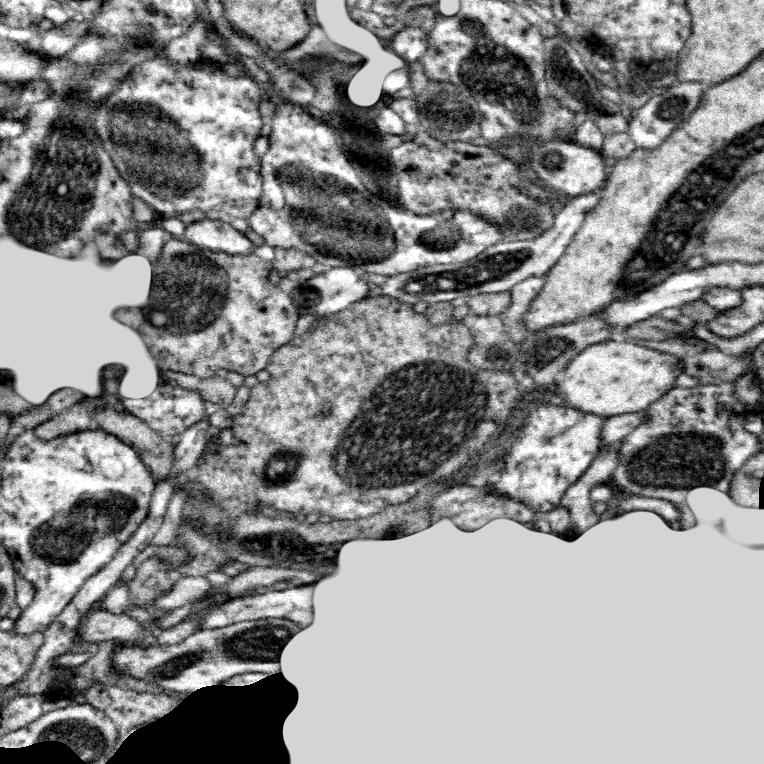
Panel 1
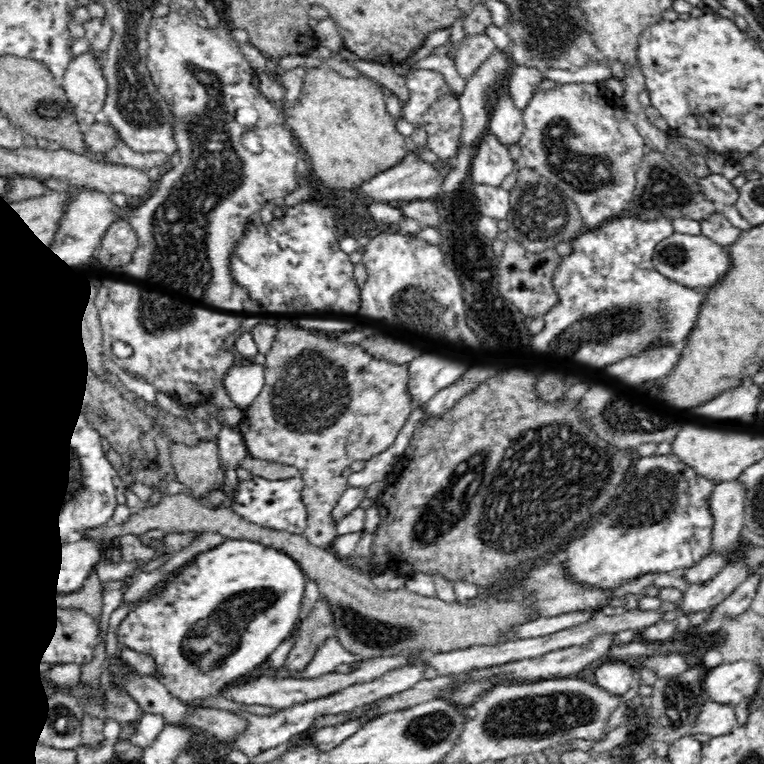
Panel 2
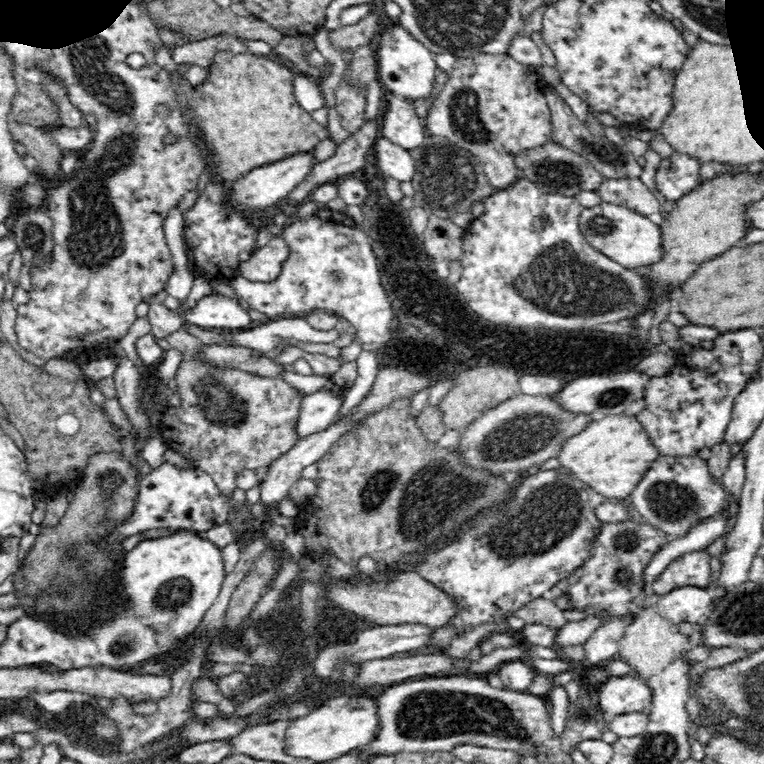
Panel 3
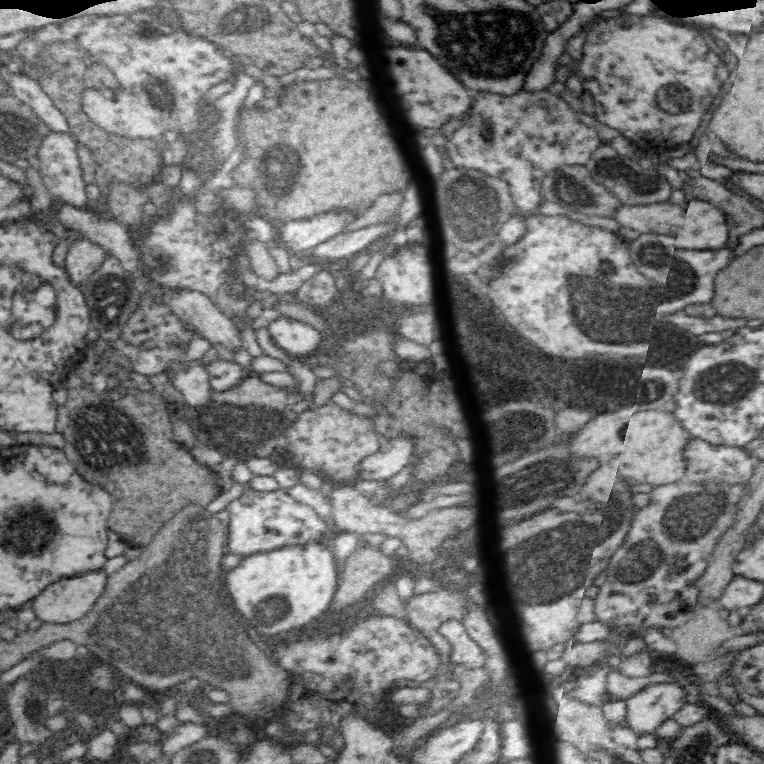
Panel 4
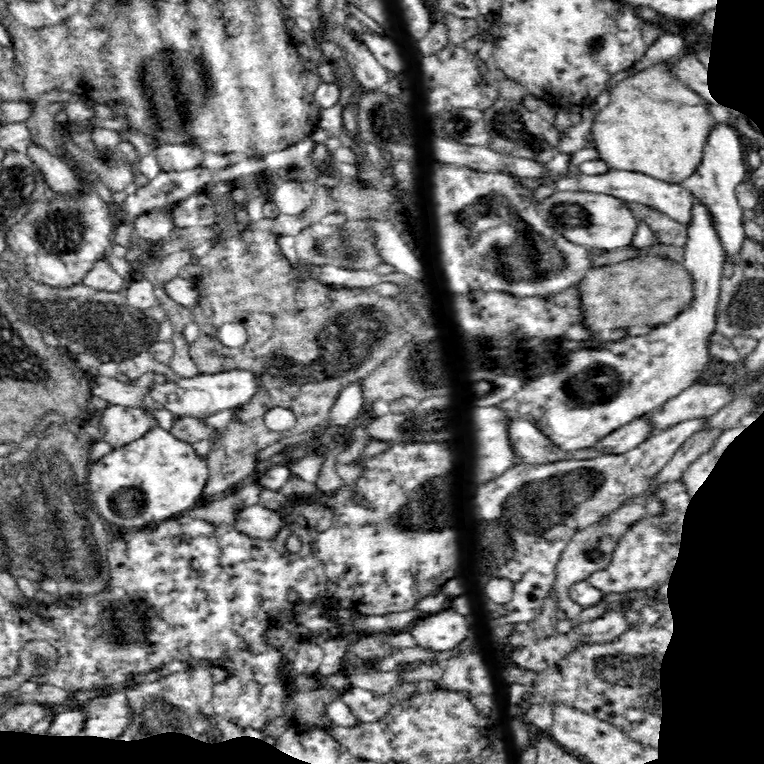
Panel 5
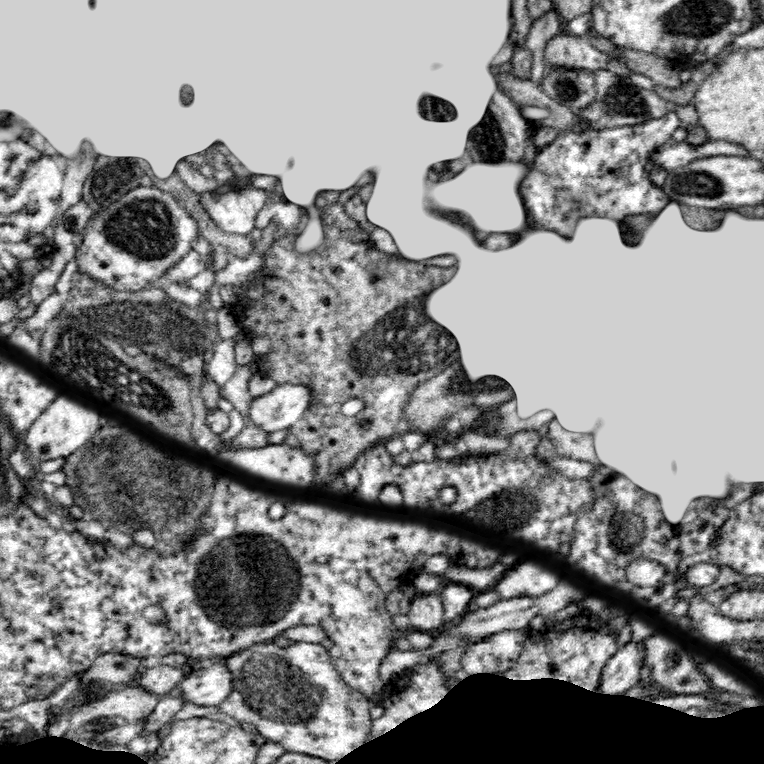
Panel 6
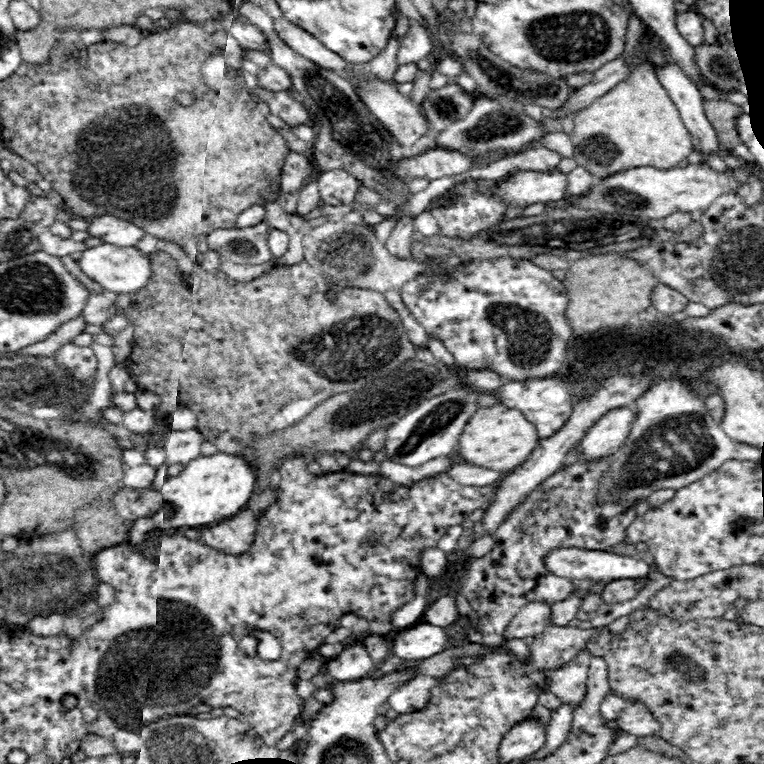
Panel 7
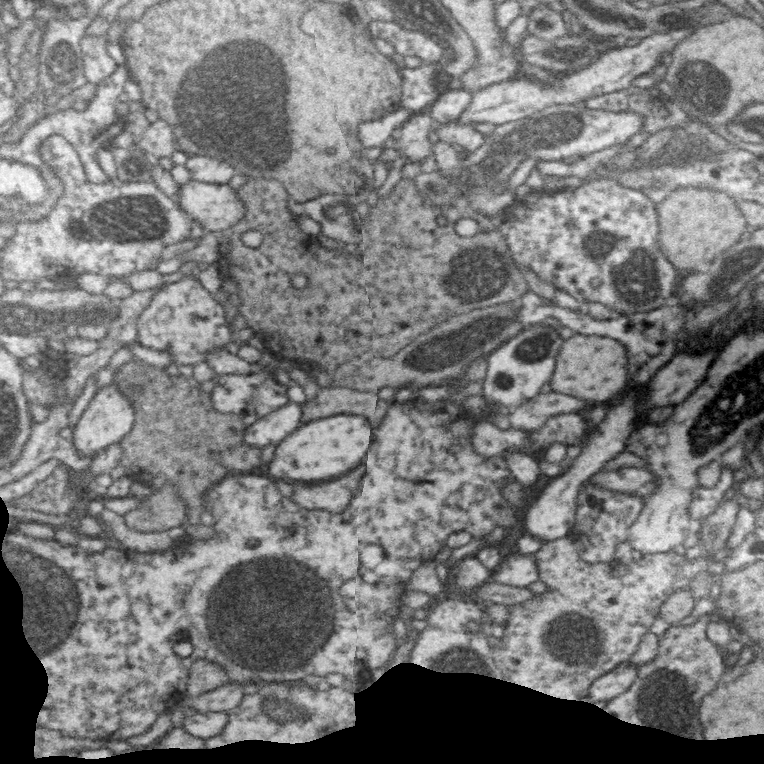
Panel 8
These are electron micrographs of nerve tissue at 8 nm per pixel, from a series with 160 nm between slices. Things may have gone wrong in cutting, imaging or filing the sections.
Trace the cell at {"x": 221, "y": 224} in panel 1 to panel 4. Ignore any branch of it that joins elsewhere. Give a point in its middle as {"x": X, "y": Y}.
{"x": 298, "y": 339}

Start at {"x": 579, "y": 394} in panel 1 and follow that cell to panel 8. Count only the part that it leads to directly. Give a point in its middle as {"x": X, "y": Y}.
{"x": 595, "y": 370}

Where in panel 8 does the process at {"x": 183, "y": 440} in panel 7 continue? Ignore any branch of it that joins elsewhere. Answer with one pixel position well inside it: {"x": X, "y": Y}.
{"x": 275, "y": 428}

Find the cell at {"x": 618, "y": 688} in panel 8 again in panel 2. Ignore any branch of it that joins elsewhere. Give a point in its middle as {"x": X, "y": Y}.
{"x": 731, "y": 684}

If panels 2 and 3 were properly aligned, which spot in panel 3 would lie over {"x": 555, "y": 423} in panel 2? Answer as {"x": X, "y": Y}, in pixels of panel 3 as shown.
{"x": 458, "y": 440}

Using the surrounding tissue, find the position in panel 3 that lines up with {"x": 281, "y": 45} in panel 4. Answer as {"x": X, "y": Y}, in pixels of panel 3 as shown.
{"x": 202, "y": 20}

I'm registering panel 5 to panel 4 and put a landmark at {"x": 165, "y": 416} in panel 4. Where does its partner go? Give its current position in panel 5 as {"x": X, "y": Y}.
{"x": 40, "y": 311}

